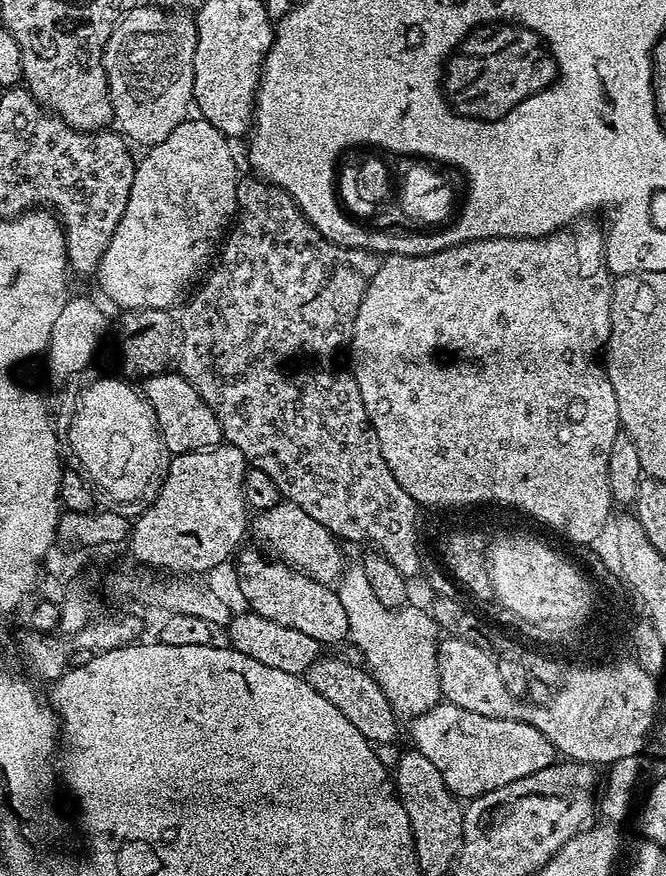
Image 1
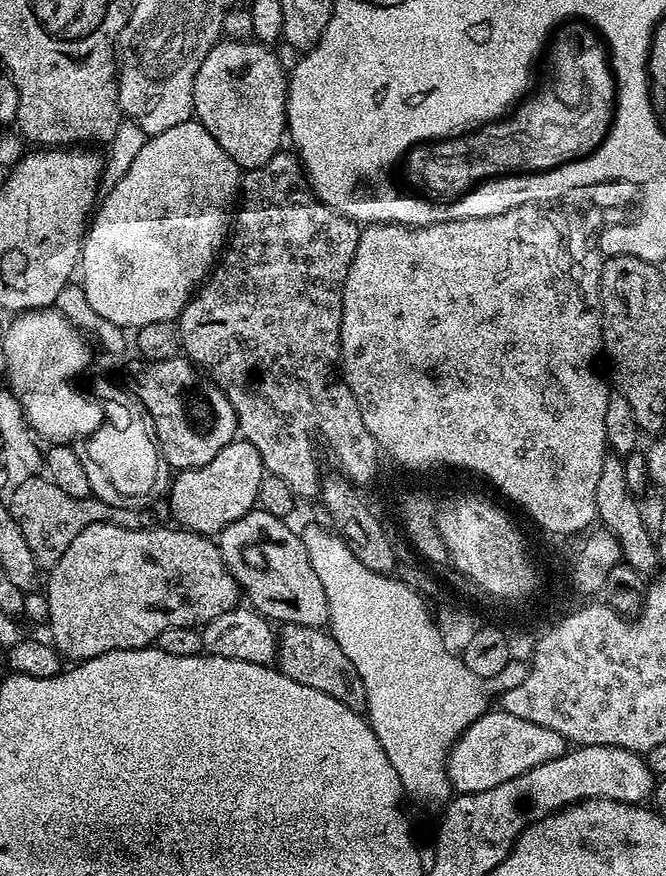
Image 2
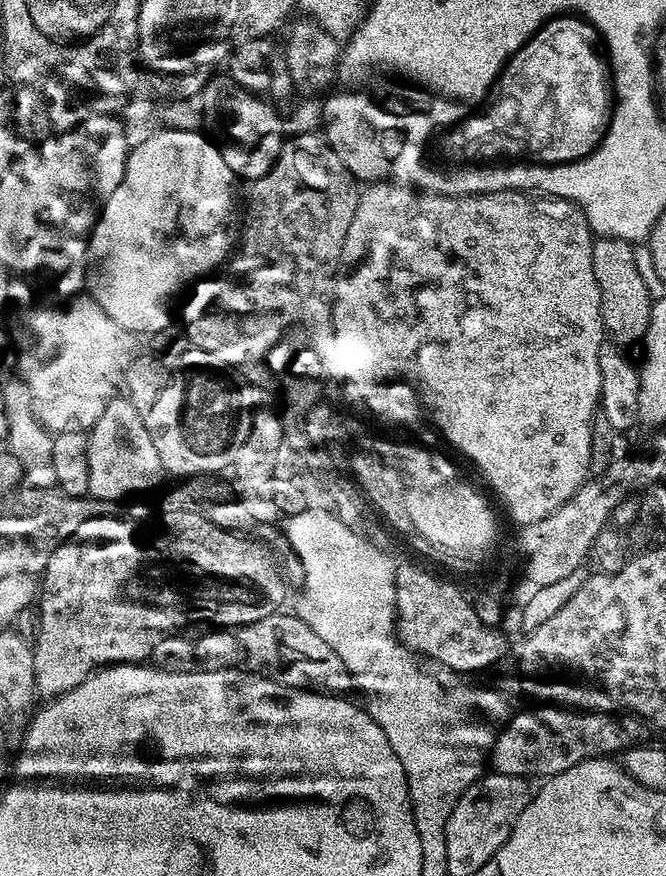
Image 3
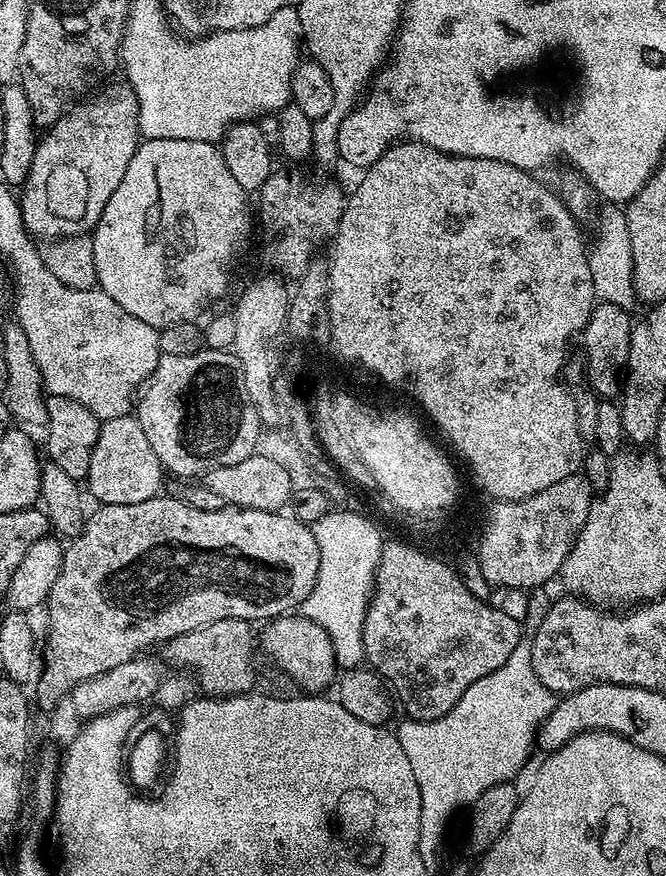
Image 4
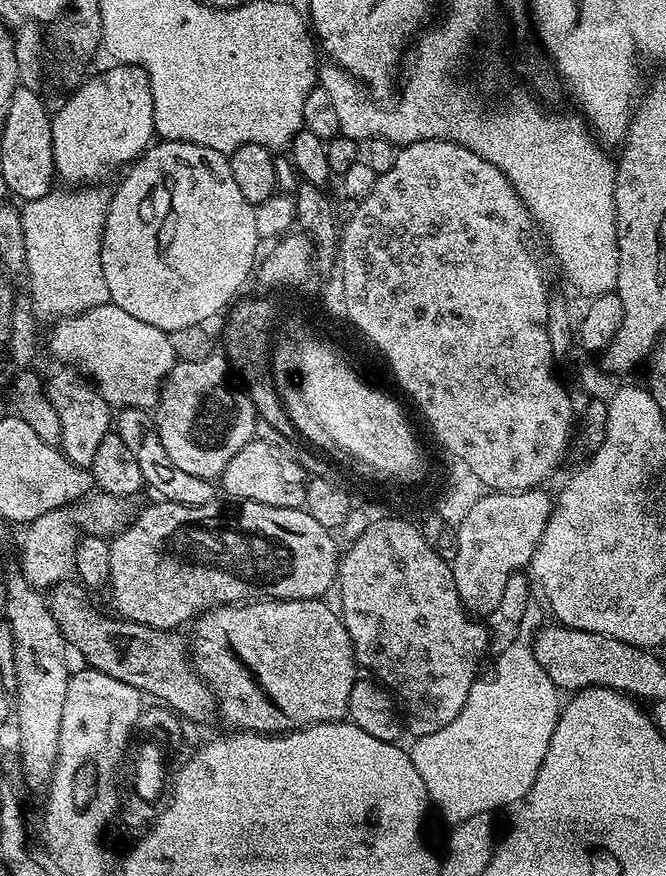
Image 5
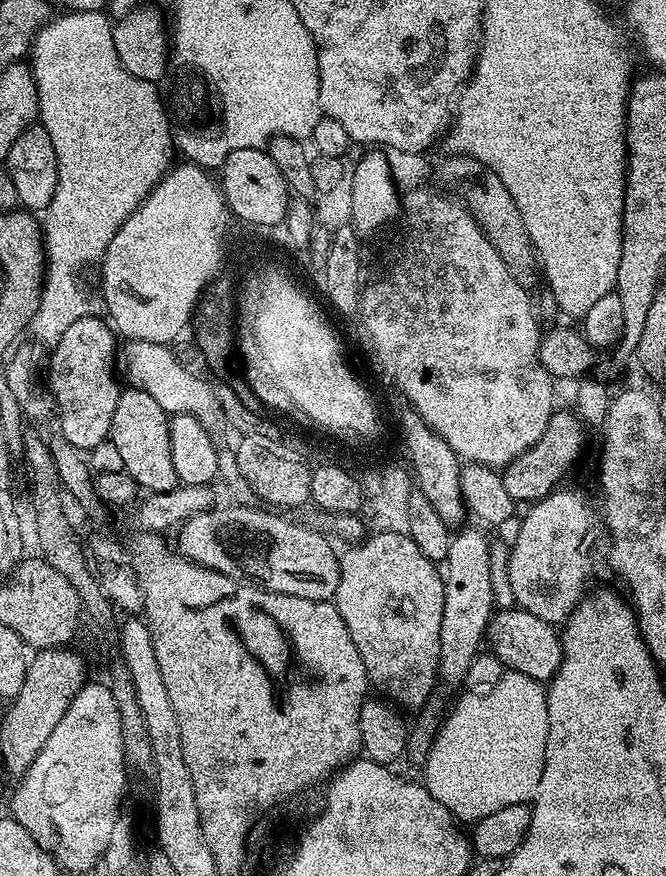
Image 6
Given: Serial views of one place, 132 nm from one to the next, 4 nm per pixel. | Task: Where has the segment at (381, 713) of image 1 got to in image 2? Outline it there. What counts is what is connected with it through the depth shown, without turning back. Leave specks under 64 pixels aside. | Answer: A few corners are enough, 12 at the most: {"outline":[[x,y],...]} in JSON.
{"outline":[[284,624],[274,660],[286,678],[367,709],[354,662],[323,627]]}

